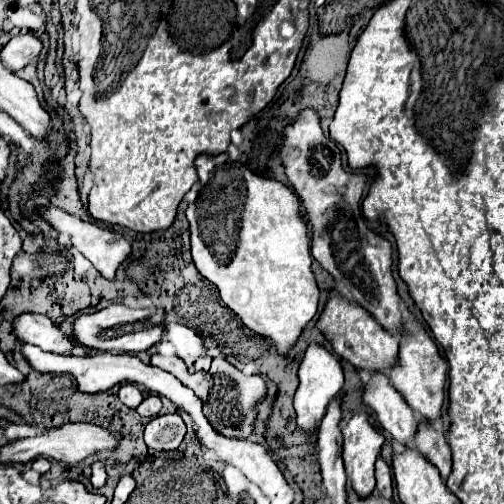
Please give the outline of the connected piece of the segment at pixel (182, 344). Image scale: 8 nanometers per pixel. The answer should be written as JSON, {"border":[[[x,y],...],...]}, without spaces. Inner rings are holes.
{"border":[[[165,321],[165,327],[167,327],[167,331],[165,331],[163,339],[167,339],[177,349],[177,357],[181,357],[187,363],[187,367],[203,363],[201,369],[205,369],[205,361],[209,361],[209,357],[205,355],[203,339],[185,325]]]}

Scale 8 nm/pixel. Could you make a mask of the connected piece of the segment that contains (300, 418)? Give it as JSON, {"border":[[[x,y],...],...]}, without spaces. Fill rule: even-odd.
{"border":[[[311,343],[303,355],[303,361],[299,365],[299,387],[293,399],[295,405],[295,413],[297,413],[297,425],[303,433],[311,433],[317,429],[321,417],[325,415],[325,409],[329,405],[329,401],[341,391],[343,387],[343,369],[341,363],[335,359],[335,355],[331,351],[327,351],[325,347]]]}

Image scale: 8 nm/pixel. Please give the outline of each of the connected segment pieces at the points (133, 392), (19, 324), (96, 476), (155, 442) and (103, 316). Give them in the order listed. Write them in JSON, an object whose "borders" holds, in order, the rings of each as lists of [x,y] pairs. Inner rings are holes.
{"borders":[[[[127,383],[127,385],[123,385],[123,387],[119,389],[119,399],[121,399],[123,405],[127,405],[127,407],[131,407],[131,409],[137,409],[139,403],[143,401],[143,393],[139,391],[139,387]]],[[[37,313],[17,315],[15,323],[13,323],[13,331],[19,341],[37,345],[39,349],[51,351],[51,353],[69,355],[69,353],[73,353],[73,347],[77,345],[73,339],[63,335],[57,329],[57,325],[51,323],[49,317],[37,315]]],[[[95,461],[93,463],[93,473],[91,473],[91,485],[95,489],[101,489],[107,481],[107,473],[105,473],[105,465],[101,461]]],[[[177,413],[157,415],[145,427],[145,443],[157,451],[171,451],[181,445],[185,437],[185,423]]],[[[109,305],[97,313],[83,313],[75,317],[71,337],[77,339],[77,343],[81,343],[87,349],[97,349],[97,351],[107,351],[107,353],[145,351],[161,339],[163,321],[165,321],[165,313],[163,309],[157,309],[157,307],[131,309],[125,305]]]]}

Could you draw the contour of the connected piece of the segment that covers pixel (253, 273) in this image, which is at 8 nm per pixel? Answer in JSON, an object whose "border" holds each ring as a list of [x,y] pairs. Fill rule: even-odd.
{"border":[[[227,153],[197,155],[195,169],[203,187],[197,201],[187,207],[193,263],[197,271],[219,289],[223,303],[237,313],[251,331],[269,337],[277,351],[287,355],[301,329],[315,317],[319,303],[319,289],[311,273],[309,229],[299,215],[301,203],[281,181],[257,175],[239,161],[233,163]]]}

